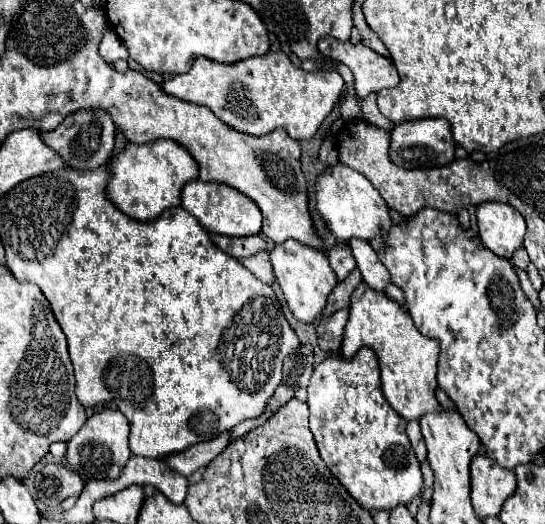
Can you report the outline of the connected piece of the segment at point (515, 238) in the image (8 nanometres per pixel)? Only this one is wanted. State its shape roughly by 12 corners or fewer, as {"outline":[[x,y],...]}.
{"outline":[[506,203],[476,207],[478,235],[510,259],[522,247],[526,223]]}

